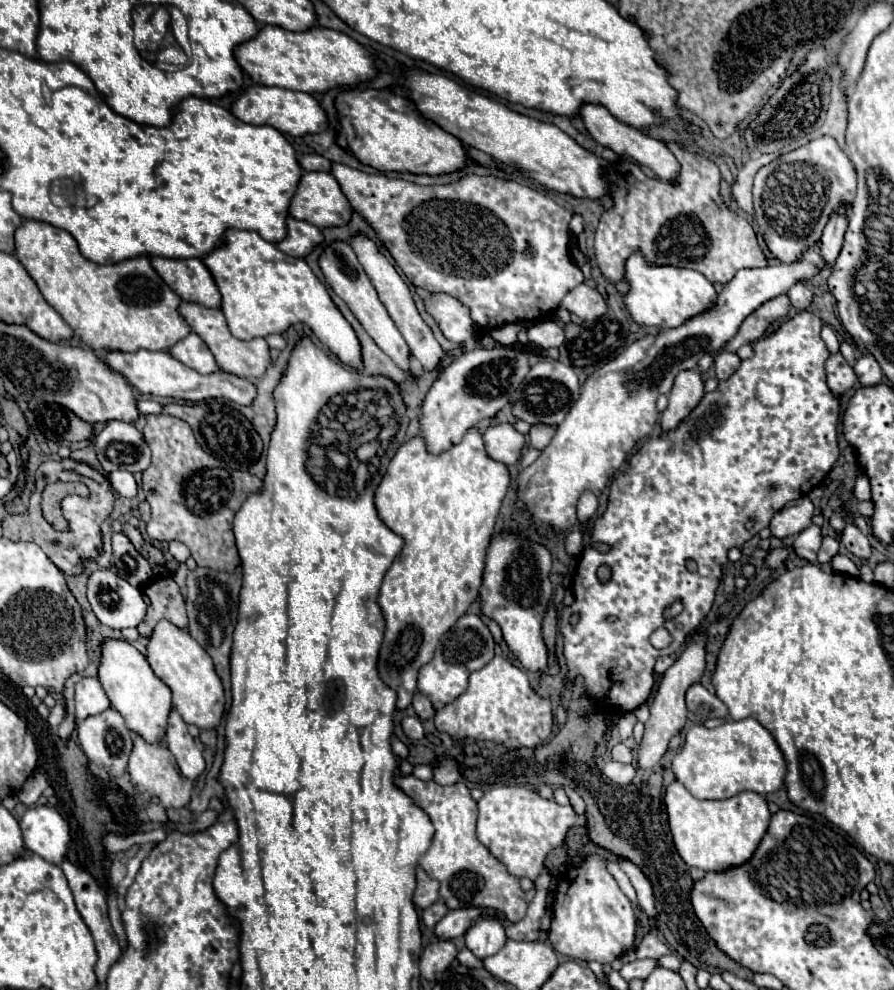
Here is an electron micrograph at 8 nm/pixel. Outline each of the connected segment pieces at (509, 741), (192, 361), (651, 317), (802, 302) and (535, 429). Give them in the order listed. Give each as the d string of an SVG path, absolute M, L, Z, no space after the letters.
M493 657L483 669L473 671L469 675L469 687L463 695L459 695L455 701L447 703L435 713L435 727L441 733L447 733L455 743L463 743L465 739L489 739L503 743L507 747L537 747L545 743L551 735L551 723L553 723L553 711L549 699L539 697L527 679L527 673L523 673L519 667L511 665L505 657Z
M189 333L185 339L177 341L169 353L181 361L183 365L199 371L199 373L213 373L217 371L217 363L211 355L211 351L207 349L207 345L201 341L199 335L195 333Z
M635 251L625 261L625 281L629 285L623 295L625 309L631 313L633 321L639 325L653 327L675 327L687 317L701 313L717 297L715 287L699 271L681 269L673 265L653 265L645 259L641 251Z
M795 283L789 291L787 291L789 299L791 299L791 305L799 311L807 309L811 305L811 299L813 299L813 293L803 285L803 283Z
M533 425L529 431L529 447L545 449L555 435L555 427L551 425Z

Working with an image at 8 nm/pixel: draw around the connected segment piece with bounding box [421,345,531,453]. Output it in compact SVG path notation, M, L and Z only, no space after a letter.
M497 345L493 349L475 347L455 357L439 373L423 401L421 433L427 441L427 449L431 449L431 453L447 451L463 439L469 427L485 417L495 417L495 413L511 401L529 369L529 353L515 345Z

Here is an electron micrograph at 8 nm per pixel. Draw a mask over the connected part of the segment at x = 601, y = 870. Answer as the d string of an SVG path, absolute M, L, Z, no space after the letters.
M587 855L575 869L571 867L555 893L549 941L557 953L571 959L595 959L611 963L634 946L637 918L629 899L607 871L607 861Z

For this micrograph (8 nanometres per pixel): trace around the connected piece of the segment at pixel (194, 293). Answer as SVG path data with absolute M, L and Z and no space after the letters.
M151 257L153 269L183 299L205 307L219 307L221 293L201 259Z

